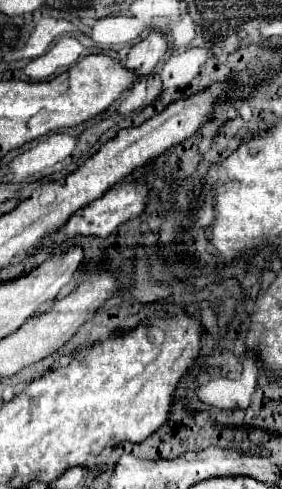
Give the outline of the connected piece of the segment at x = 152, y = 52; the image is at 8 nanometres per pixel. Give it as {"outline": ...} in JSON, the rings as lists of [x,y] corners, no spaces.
{"outline":[[[152,28],[146,38],[132,44],[126,58],[126,66],[138,72],[140,76],[148,76],[156,68],[156,64],[164,58],[166,50],[168,50],[166,36],[158,28]]]}

